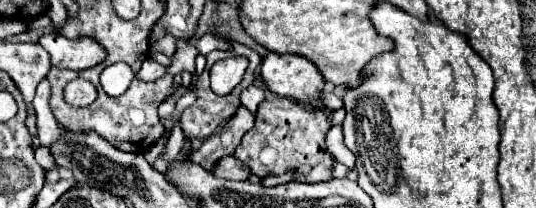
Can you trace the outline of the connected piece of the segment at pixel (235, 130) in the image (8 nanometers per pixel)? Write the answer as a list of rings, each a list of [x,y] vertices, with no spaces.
[[[241,105],[237,113],[223,125],[223,129],[217,135],[205,139],[199,151],[187,153],[189,161],[199,163],[203,165],[203,169],[209,171],[221,157],[233,155],[235,147],[241,143],[243,135],[253,127],[253,123],[255,123],[255,115]]]

